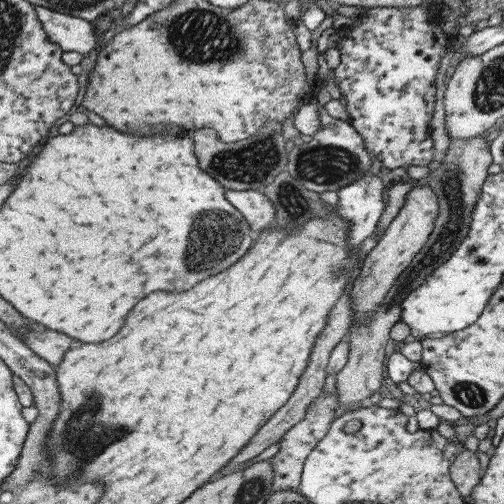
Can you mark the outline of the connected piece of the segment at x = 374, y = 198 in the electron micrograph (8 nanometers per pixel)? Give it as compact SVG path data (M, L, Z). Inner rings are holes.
M368 173L337 190L339 203L336 210L345 221L351 222L349 243L354 252L376 230L386 206L386 189L377 175Z

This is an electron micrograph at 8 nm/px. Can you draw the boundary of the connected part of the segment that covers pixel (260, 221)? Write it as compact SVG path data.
M227 189L225 197L246 219L251 230L260 232L275 220L275 208L272 201L261 191Z

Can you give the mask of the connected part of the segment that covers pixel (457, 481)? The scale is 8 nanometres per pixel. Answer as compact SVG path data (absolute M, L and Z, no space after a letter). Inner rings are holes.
M465 449L465 452L459 454L450 467L450 474L458 492L463 497L470 495L482 475L478 457L474 451Z

